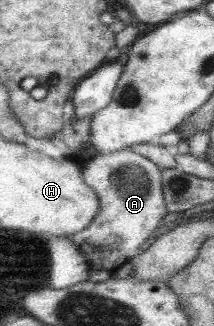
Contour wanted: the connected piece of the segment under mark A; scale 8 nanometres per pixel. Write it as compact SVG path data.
M122 149L105 155L95 154L90 162L84 166L81 173L82 183L94 192L97 199L96 217L86 226L86 230L80 230L80 234L68 236L66 241L74 245L84 258L84 262L90 266L91 270L112 270L126 263L136 255L136 250L143 242L146 242L154 234L154 230L169 218L165 209L163 193L161 190L161 171L147 158L142 158L140 154L132 150Z

